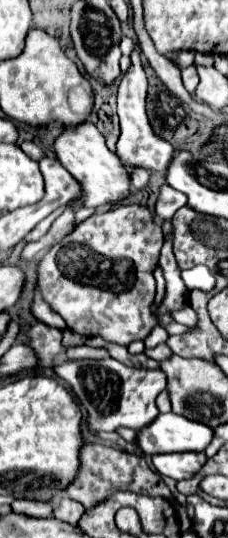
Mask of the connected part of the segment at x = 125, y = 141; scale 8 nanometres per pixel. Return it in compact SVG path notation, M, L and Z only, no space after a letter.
M135 42L133 52L131 52L131 66L129 70L121 76L119 82L119 98L117 98L117 114L121 118L121 136L117 142L117 152L119 158L123 158L123 164L127 168L133 166L143 166L147 170L157 170L157 172L167 172L171 160L173 160L173 146L169 142L165 142L163 138L159 138L149 122L147 122L147 114L145 114L145 96L147 96L147 76L145 70L141 66L141 48L139 42Z

